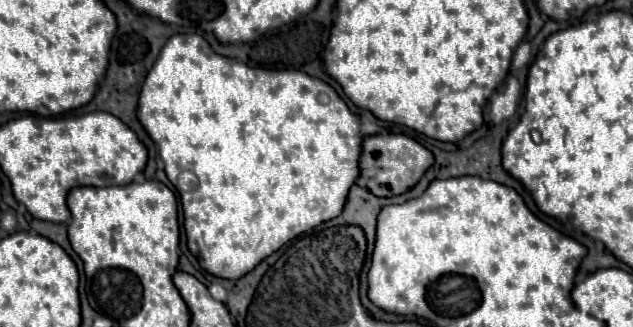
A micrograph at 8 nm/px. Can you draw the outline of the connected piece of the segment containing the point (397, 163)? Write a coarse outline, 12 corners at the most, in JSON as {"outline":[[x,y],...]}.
{"outline":[[404,134],[366,136],[360,180],[374,196],[410,190],[434,162]]}

